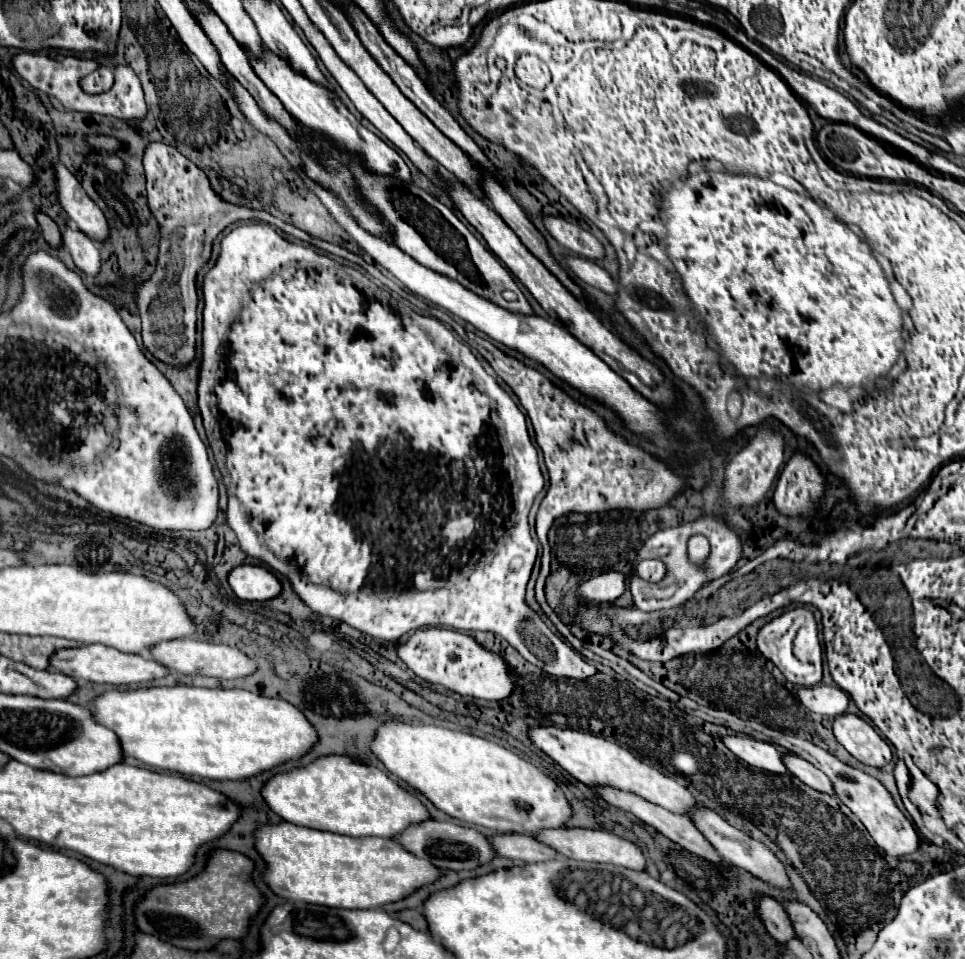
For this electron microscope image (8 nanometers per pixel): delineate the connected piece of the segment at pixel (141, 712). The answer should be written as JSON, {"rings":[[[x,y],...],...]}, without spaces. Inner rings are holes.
{"rings":[[[154,686],[136,690],[106,690],[92,700],[92,716],[116,732],[122,754],[136,758],[156,770],[182,776],[200,776],[208,780],[240,780],[274,766],[300,758],[318,740],[316,730],[292,704],[278,698],[258,696],[248,690],[194,688],[194,686]]]}

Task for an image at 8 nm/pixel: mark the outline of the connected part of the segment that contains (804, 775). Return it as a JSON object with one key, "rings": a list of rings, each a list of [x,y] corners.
{"rings":[[[784,752],[784,762],[788,764],[788,770],[790,770],[800,782],[808,784],[808,786],[814,788],[814,790],[832,794],[832,784],[830,784],[830,780],[828,780],[826,774],[822,774],[816,766],[812,766],[812,764],[806,762],[804,758],[800,758],[800,756],[796,756],[796,754],[790,754],[790,752]]]}

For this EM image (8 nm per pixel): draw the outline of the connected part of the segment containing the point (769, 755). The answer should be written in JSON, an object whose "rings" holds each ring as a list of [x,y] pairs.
{"rings":[[[722,736],[722,744],[730,748],[734,756],[754,768],[774,774],[790,774],[780,760],[780,748],[770,742],[760,742],[750,736]]]}

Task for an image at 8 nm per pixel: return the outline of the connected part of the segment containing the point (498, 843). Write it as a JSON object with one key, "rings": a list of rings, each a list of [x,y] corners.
{"rings":[[[498,834],[488,836],[488,844],[498,856],[506,856],[512,860],[522,862],[544,862],[556,858],[556,852],[552,852],[548,846],[536,842],[530,836],[522,834]]]}

